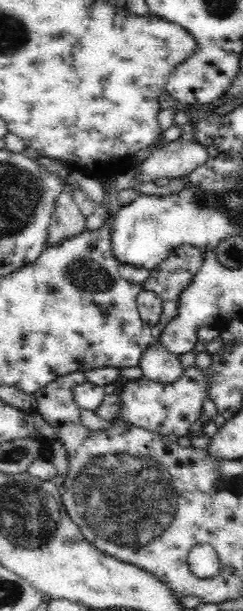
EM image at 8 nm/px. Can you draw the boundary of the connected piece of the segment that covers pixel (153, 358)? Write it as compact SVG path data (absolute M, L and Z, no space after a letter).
M160 341L149 345L141 353L138 366L143 376L161 383L173 383L184 370L179 356L170 353Z

